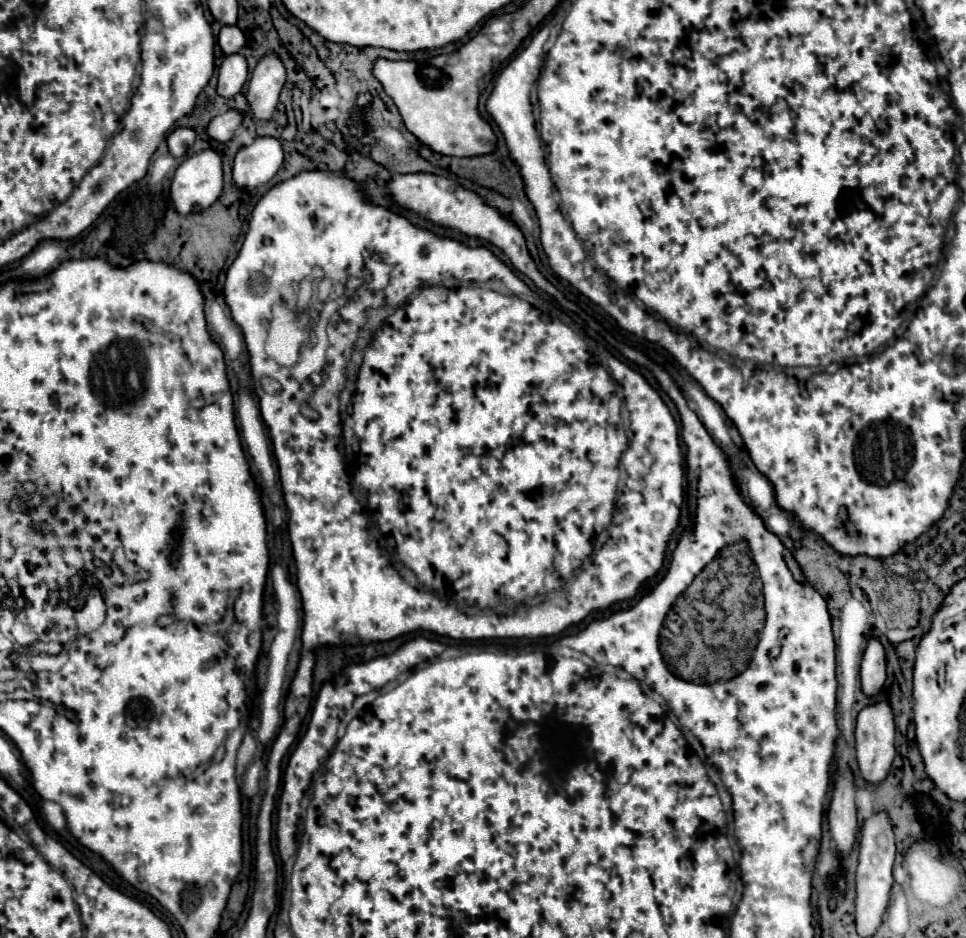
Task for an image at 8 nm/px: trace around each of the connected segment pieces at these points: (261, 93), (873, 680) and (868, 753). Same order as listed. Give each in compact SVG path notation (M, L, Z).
M269 52L257 62L249 80L247 100L259 122L271 118L285 84L285 76L285 66L277 54Z
M879 638L867 642L863 662L861 662L861 686L867 696L877 694L885 684L885 650Z
M881 700L877 704L865 706L859 716L857 716L857 726L855 726L855 742L857 742L857 762L863 778L871 784L881 782L895 758L895 720L893 720L893 710L889 700Z

